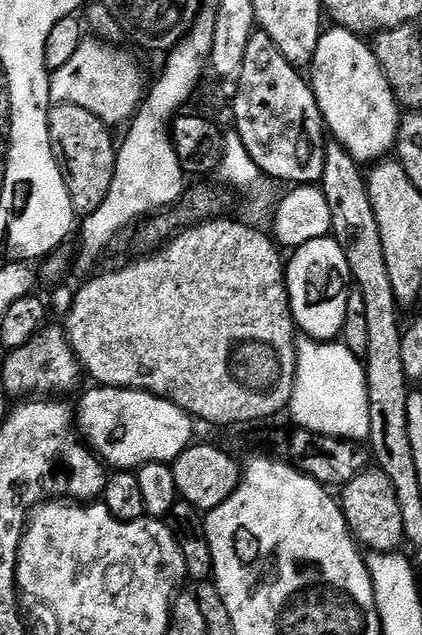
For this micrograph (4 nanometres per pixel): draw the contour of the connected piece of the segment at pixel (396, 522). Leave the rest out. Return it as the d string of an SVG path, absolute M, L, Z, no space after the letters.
M366 470L343 485L341 493L343 517L347 520L351 535L364 549L372 553L398 553L404 547L401 502L397 502L397 490L386 474L378 470Z

